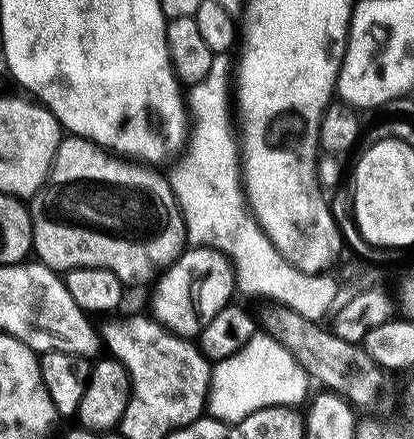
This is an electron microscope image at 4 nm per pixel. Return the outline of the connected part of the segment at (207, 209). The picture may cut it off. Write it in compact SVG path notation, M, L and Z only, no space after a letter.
M214 54L213 63L211 64L211 72L207 72L207 76L203 80L192 83L187 90L187 114L191 119L193 117L193 127L191 125L187 130L187 141L184 143L185 151L181 154L181 159L173 166L173 171L168 171L167 177L169 179L169 187L173 190L173 195L175 200L179 204L181 209L181 215L185 221L185 237L187 239L188 245L190 247L196 248L199 246L208 246L211 250L218 250L220 254L225 255L230 262L233 263L233 268L235 271L235 282L238 287L241 286L249 294L259 294L261 297L265 298L263 300L271 299L275 302L280 302L281 305L291 308L295 312L299 312L299 316L308 318L310 320L321 320L321 317L325 313L328 315L330 311L334 309L335 306L335 292L339 285L338 279L332 278L332 273L322 272L319 274L305 274L299 268L295 268L292 264L284 258L279 251L275 248L275 244L271 244L271 240L264 232L261 231L261 227L257 225L256 218L253 217L249 208L247 207L247 200L243 195L243 184L239 179L239 142L235 137L235 126L229 123L229 76L231 80L231 58L229 54Z

